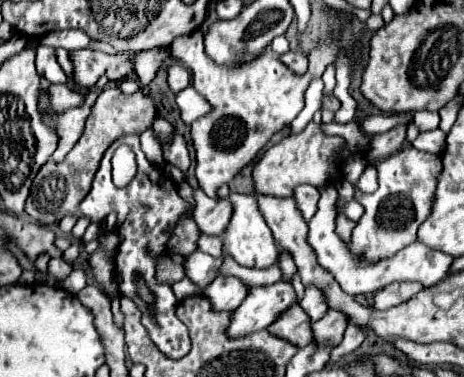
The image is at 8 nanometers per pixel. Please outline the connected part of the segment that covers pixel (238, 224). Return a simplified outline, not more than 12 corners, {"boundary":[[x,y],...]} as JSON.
{"boundary":[[230,193],[224,253],[242,267],[278,263],[256,195]]}

